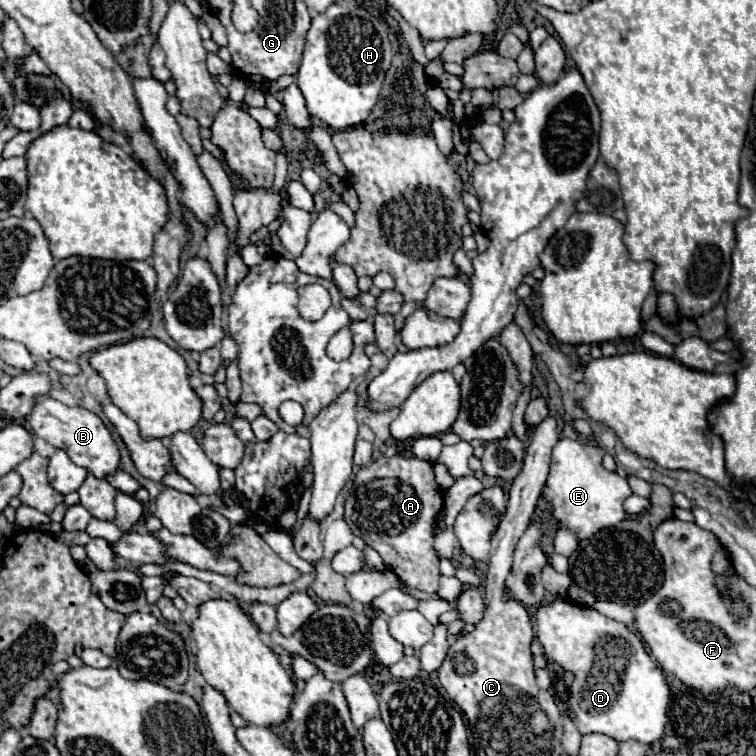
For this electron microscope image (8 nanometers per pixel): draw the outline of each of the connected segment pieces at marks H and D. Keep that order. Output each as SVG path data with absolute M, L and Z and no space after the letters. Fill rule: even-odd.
M331 5L313 17L297 73L297 85L309 113L333 131L363 123L379 99L391 59L389 27L379 13L371 13L361 5Z
M557 599L537 609L537 639L549 659L575 675L569 693L569 713L583 735L603 733L615 741L633 739L643 745L651 745L663 737L671 693L663 671L657 669L657 663L647 655L641 637L627 629L625 623L613 621L591 607L581 607L577 603Z

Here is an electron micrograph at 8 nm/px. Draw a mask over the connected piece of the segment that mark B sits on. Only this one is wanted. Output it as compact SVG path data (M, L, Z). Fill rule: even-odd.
M39 395L39 399L35 399L35 407L27 417L27 421L35 435L43 437L57 449L63 449L73 463L85 467L95 477L105 477L119 469L119 449L111 433L95 413L83 407L67 407L61 401L53 399L51 395Z

